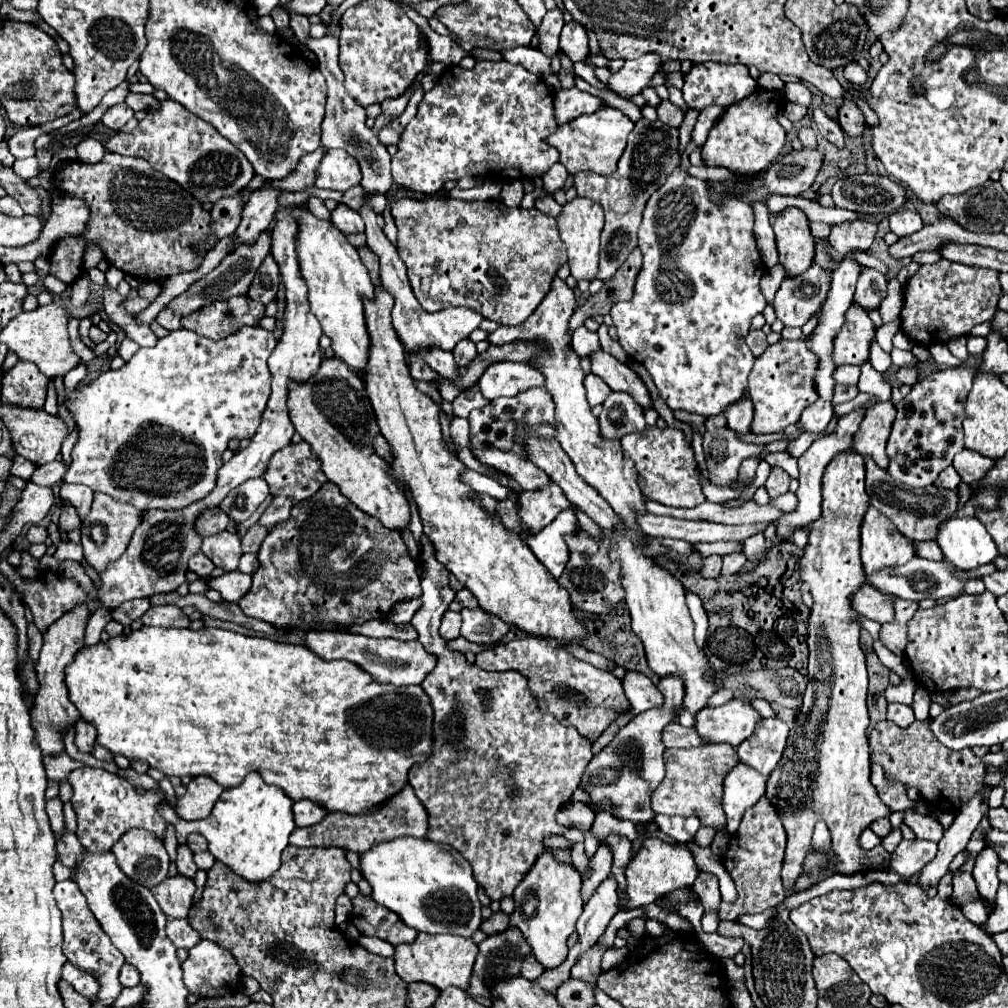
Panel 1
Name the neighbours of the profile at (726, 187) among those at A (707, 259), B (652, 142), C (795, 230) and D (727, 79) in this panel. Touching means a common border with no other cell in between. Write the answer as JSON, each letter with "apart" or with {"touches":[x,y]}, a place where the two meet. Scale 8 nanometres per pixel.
{"A":{"touches":[714,202]},"B":"apart","C":"apart","D":{"touches":[741,100]}}

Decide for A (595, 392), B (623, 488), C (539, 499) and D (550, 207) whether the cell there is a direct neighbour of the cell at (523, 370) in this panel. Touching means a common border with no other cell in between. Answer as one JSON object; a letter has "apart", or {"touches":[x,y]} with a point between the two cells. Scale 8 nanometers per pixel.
{"A":"apart","B":{"touches":[539,370]},"C":"apart","D":"apart"}

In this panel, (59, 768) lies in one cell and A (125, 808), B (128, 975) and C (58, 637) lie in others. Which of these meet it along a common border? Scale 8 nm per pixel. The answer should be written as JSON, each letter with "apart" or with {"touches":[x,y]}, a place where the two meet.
{"A":{"touches":[73,769]},"B":"apart","C":{"touches":[53,754]}}

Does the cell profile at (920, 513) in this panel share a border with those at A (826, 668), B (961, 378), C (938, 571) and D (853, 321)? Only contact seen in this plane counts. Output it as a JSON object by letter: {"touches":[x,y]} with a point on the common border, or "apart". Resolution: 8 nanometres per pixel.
{"A":{"touches":[864,483]},"B":{"touches":[905,484]},"C":"apart","D":"apart"}

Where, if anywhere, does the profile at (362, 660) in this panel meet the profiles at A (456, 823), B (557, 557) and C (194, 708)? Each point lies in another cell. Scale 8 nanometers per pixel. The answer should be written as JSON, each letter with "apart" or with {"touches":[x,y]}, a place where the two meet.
{"A":{"touches":[431,654]},"B":"apart","C":{"touches":[361,668]}}

